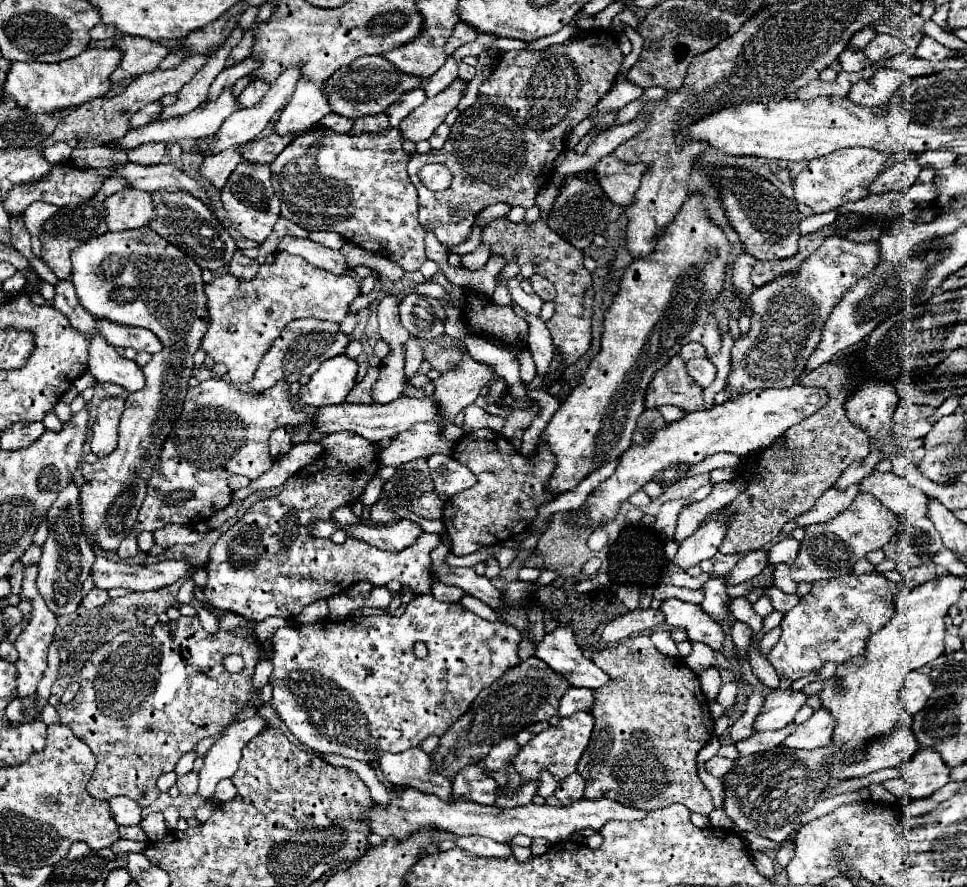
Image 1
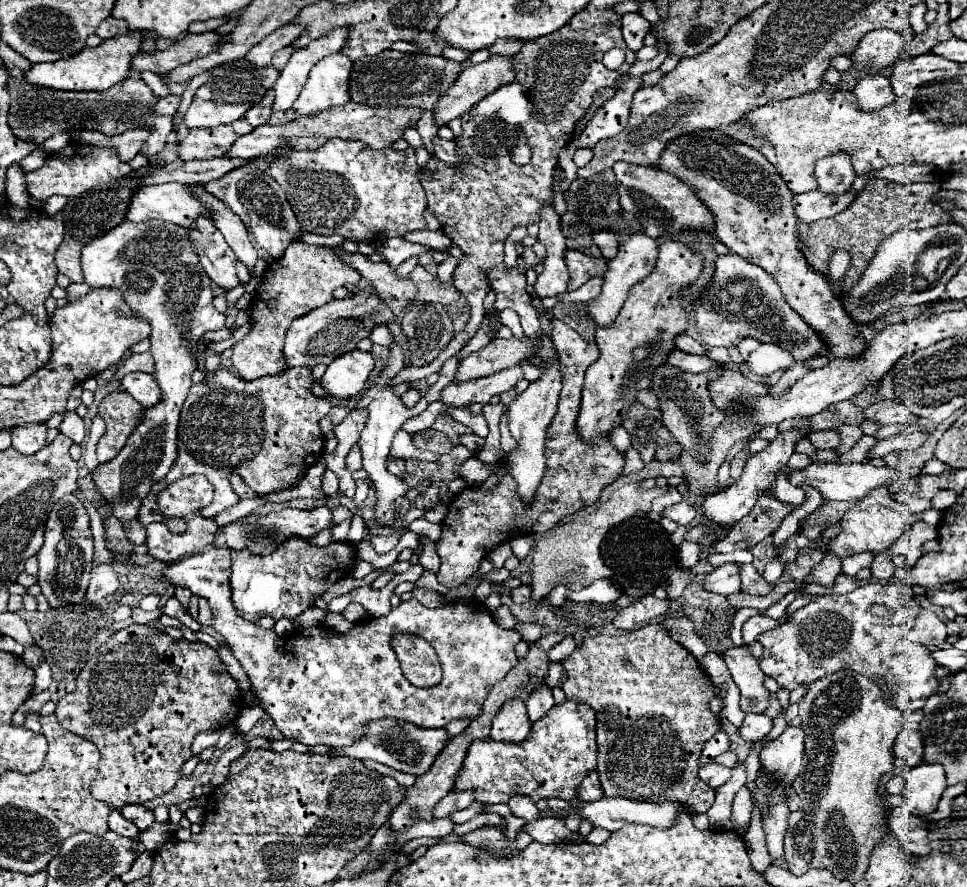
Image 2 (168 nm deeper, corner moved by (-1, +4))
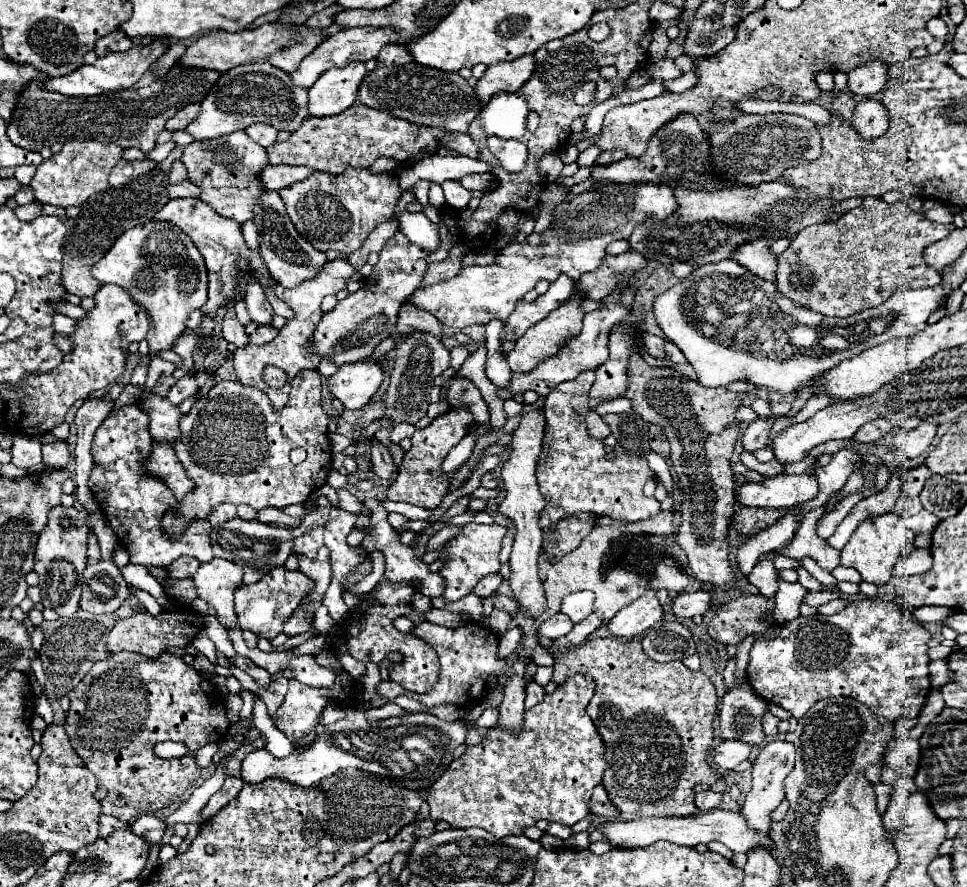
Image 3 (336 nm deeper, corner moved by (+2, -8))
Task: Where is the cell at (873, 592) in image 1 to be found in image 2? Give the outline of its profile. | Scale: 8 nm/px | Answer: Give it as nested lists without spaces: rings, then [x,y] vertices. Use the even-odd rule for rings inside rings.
[[[863,583],[861,587],[857,587],[847,595],[837,595],[837,593],[817,595],[809,605],[797,609],[791,617],[787,617],[785,623],[757,637],[757,641],[763,645],[759,667],[767,677],[773,677],[787,691],[793,691],[799,685],[811,685],[823,679],[825,675],[843,669],[863,673],[871,677],[879,687],[883,687],[889,705],[901,709],[903,713],[913,713],[915,709],[921,709],[925,705],[925,701],[933,695],[933,691],[939,685],[939,681],[935,679],[937,665],[931,657],[931,649],[919,645],[918,642],[907,640],[907,634],[915,627],[919,609],[921,605],[913,593],[913,587],[903,583],[887,583],[887,585]],[[863,637],[875,637],[875,643],[863,645]]]

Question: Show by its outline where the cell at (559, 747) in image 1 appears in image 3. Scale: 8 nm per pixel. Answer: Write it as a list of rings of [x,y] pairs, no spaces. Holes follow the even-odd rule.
[[[570,677],[552,695],[546,695],[540,705],[526,711],[524,731],[518,737],[492,727],[482,743],[468,747],[464,755],[452,761],[444,775],[430,787],[430,819],[448,821],[458,829],[482,827],[496,837],[504,837],[510,833],[520,835],[524,827],[536,825],[536,821],[540,819],[556,821],[570,827],[576,821],[584,819],[590,813],[588,801],[592,797],[592,789],[602,781],[602,775],[606,771],[604,743],[592,719],[586,715],[586,705],[594,695],[594,687],[594,679],[590,677]]]

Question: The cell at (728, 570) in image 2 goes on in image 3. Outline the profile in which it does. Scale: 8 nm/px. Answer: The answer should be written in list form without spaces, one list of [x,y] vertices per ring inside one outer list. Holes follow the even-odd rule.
[[[688,591],[688,593],[680,593],[674,603],[672,603],[672,611],[678,617],[696,617],[696,615],[704,615],[710,607],[712,607],[712,593],[710,591]]]

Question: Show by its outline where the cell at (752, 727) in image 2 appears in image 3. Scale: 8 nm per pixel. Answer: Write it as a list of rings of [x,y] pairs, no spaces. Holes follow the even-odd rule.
[[[722,741],[716,745],[712,759],[720,769],[734,769],[740,761],[746,761],[752,753],[752,745],[744,741]]]

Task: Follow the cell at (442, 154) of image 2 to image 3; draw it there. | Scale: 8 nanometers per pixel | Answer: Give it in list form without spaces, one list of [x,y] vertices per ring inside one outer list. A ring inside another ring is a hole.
[[[448,179],[448,181],[442,183],[442,189],[444,189],[444,195],[446,195],[446,201],[448,201],[452,207],[456,207],[456,209],[466,207],[466,205],[470,203],[470,199],[474,197],[474,193],[468,191],[468,189],[464,189],[464,187],[460,185],[460,181]]]

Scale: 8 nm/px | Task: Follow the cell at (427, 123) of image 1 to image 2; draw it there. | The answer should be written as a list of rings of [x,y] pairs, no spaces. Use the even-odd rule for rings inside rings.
[[[493,55],[487,61],[479,63],[479,65],[467,65],[461,75],[457,77],[455,85],[449,89],[449,93],[445,93],[439,99],[439,105],[435,105],[435,123],[437,125],[445,125],[451,119],[467,113],[477,101],[481,101],[483,97],[487,97],[489,93],[493,93],[495,89],[499,89],[505,83],[511,83],[515,79],[515,69],[513,69],[513,57],[503,57],[503,55]]]

